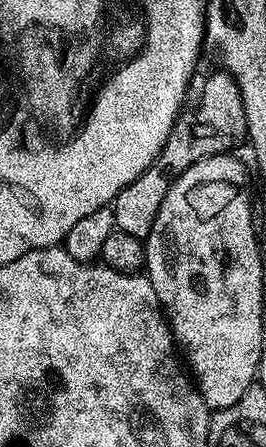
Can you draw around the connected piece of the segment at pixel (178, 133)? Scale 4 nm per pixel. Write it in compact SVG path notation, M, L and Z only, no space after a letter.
M215 71L204 76L202 94L194 100L196 108L189 107L176 117L155 162L141 176L134 178L134 182L130 182L130 186L122 189L112 201L110 207L119 231L134 234L134 238L142 241L147 240L150 230L154 230L154 218L158 218L162 198L166 198L166 190L170 190L172 181L187 168L194 166L194 162L227 153L231 144L236 144L239 140L241 143L245 139L246 118L242 110L242 94L230 73Z

